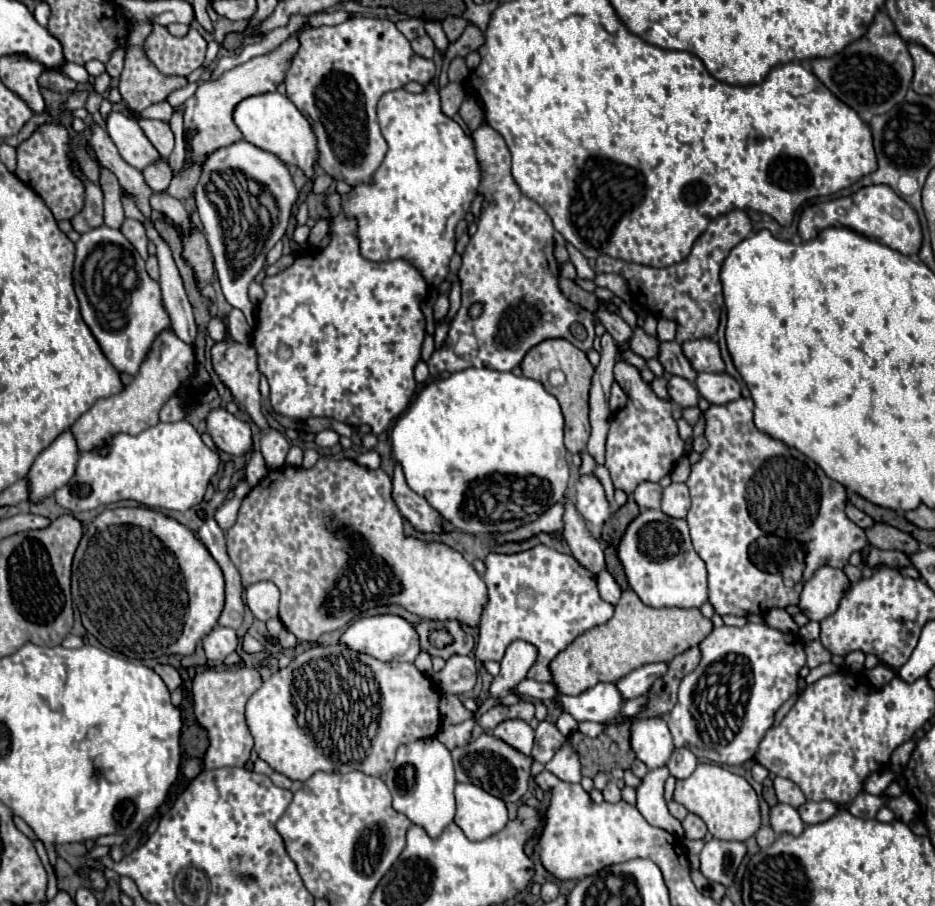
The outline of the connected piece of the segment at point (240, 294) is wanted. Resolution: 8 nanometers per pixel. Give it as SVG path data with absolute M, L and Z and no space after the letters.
M240 140L206 156L194 196L222 292L228 304L240 308L254 328L256 306L248 300L248 286L264 268L268 250L286 234L292 204L298 198L292 176L274 154Z

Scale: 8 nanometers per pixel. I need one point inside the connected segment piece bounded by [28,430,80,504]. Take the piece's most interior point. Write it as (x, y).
(54, 466)

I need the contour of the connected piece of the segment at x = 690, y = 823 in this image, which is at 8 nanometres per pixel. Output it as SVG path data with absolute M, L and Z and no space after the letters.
M688 814L684 820L682 820L682 828L686 832L686 838L704 838L708 834L706 830L706 824L696 816L696 814Z

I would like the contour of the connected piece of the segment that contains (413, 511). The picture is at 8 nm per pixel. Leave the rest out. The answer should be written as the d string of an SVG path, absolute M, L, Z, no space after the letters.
M394 464L394 476L392 476L392 496L394 504L400 510L400 514L414 526L416 532L430 532L430 534L442 534L446 520L416 492L412 492L404 480L402 466Z

